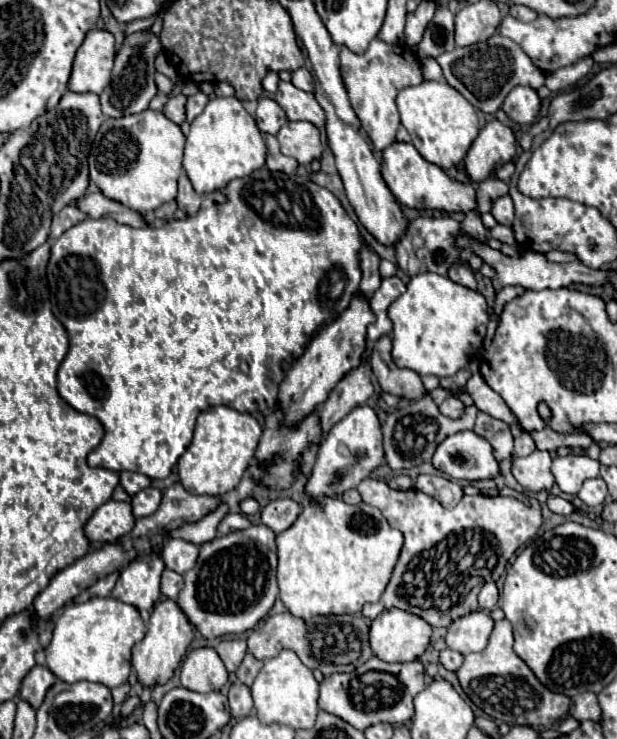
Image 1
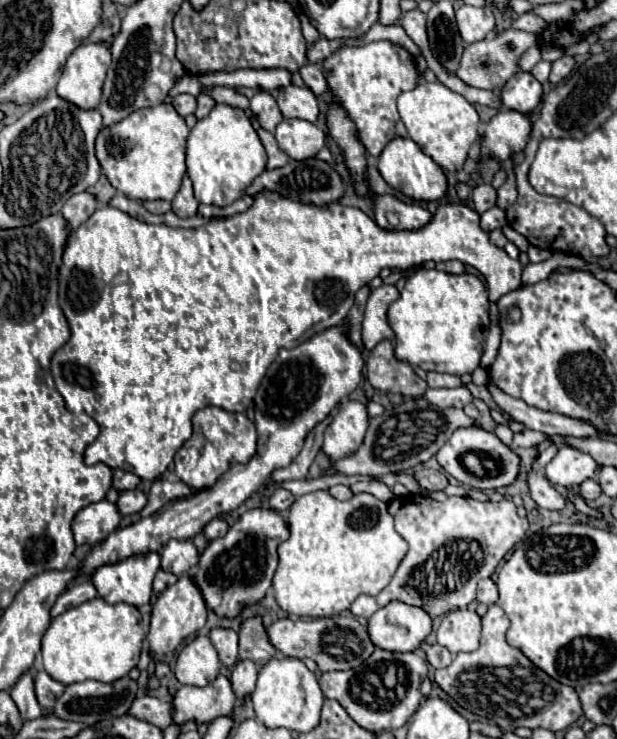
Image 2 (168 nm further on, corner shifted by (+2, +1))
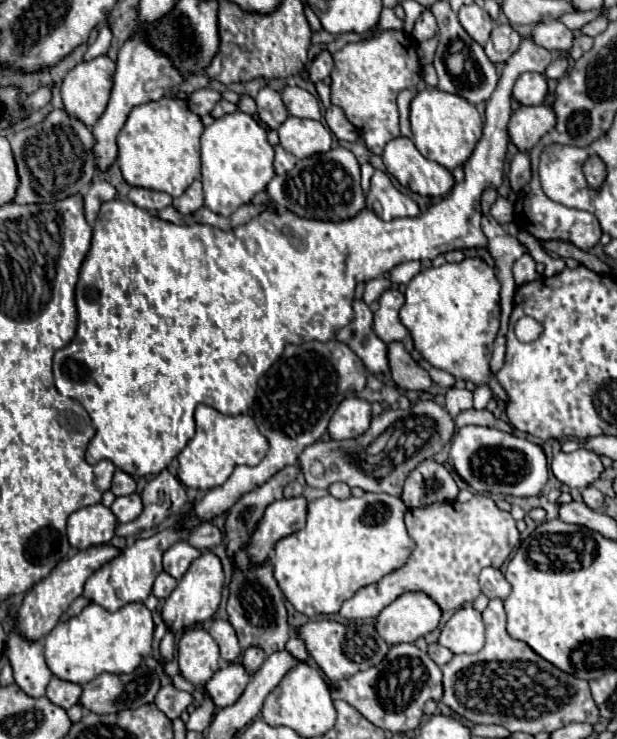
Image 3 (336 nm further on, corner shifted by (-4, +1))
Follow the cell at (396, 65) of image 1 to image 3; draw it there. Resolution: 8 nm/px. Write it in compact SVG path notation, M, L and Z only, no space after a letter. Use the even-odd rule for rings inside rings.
M383 30L375 38L345 44L333 54L333 60L331 102L345 112L353 126L357 126L365 146L373 154L381 154L385 144L399 136L397 94L407 88L415 88L421 80L417 42L405 32Z

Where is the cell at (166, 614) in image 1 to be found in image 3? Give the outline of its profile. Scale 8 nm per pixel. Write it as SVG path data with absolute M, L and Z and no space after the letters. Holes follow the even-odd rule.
M211 550L203 552L199 558L195 558L191 562L191 568L183 574L177 588L165 600L165 606L163 606L165 624L173 632L181 632L181 630L187 630L187 628L191 628L191 626L195 626L199 622L209 620L219 608L223 582L225 582L225 576L223 576L223 566L221 566L219 556L215 556Z

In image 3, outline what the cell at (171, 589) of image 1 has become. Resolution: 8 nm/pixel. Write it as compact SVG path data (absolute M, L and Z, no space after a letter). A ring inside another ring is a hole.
M161 572L161 574L155 578L155 584L153 584L151 594L157 596L157 598L167 598L167 596L175 590L175 584L177 584L177 580L175 580L173 576L169 576L167 572Z

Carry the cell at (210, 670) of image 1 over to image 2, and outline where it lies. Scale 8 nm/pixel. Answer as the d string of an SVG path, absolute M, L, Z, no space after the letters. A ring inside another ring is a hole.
M197 636L177 656L175 676L181 684L203 688L217 678L221 668L219 656L207 636Z

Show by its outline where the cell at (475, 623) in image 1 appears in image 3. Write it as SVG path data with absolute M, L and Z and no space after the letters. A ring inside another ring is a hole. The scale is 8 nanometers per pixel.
M471 604L459 608L449 622L443 626L439 644L449 648L453 654L475 654L485 644L485 626L481 612Z

